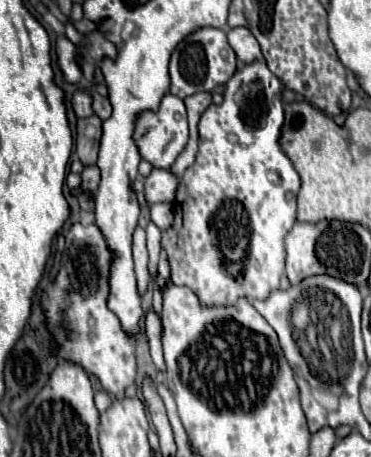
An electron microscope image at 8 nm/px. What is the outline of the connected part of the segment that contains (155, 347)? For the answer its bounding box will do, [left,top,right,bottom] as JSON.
[144,308,164,370]

